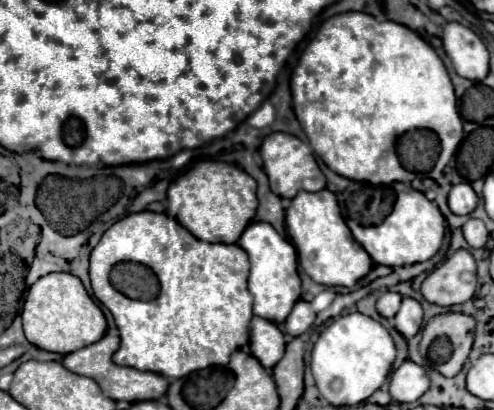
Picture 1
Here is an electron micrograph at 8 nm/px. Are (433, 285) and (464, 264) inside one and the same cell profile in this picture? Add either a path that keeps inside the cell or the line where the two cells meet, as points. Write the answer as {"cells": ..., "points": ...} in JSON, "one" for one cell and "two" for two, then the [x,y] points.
{"cells":"one","points":[[447,269]]}

